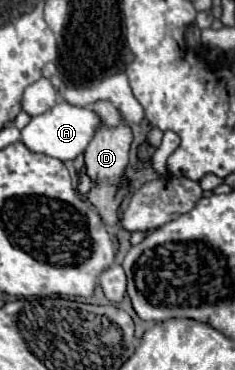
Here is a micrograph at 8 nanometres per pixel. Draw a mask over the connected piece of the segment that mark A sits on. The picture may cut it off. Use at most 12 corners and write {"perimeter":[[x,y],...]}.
{"perimeter":[[59,102],[21,130],[31,152],[75,160],[101,118]]}

